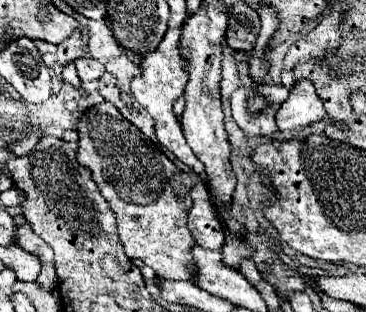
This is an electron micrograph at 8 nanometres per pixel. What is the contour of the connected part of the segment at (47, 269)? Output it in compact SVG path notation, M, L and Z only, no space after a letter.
M54 257L50 261L42 261L42 271L40 271L40 277L38 277L38 283L52 291L54 285L56 285L56 271L54 271Z

